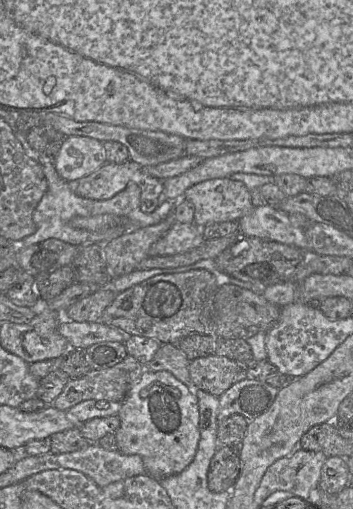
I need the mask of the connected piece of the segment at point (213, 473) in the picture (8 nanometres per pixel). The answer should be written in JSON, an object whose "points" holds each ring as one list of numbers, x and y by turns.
{"points":[[219,445,207,473,207,486,214,493,231,492,240,474,238,447]]}

